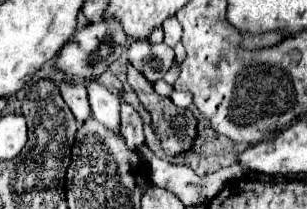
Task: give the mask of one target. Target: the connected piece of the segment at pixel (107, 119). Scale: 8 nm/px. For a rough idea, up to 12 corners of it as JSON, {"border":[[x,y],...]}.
{"border":[[88,82],[92,116],[118,130],[120,98],[106,86]]}

